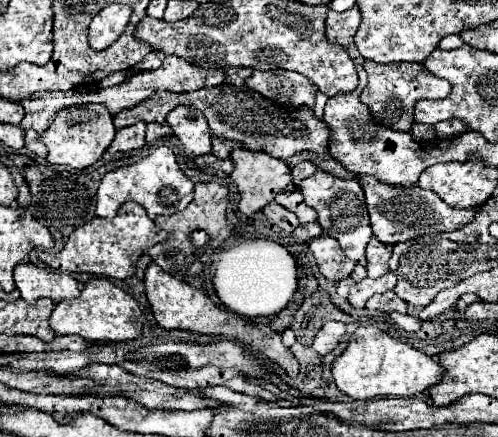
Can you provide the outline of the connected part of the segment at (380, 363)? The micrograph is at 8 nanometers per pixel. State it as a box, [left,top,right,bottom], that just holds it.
[333,325,443,399]

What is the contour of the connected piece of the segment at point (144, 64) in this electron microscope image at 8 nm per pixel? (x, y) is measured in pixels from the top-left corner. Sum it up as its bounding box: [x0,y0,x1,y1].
[135,51,165,71]

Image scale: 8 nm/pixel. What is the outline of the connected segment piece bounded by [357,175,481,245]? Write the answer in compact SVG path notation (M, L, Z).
M361 175L357 179L361 181L361 185L365 189L373 235L385 245L411 241L421 235L435 235L441 231L463 229L465 223L471 223L471 219L475 219L475 215L481 211L481 205L465 207L465 209L449 207L443 199L439 199L439 195L435 195L435 191L421 189L419 185L415 185L415 187L387 187L387 183L379 183L377 179L371 179L365 175Z

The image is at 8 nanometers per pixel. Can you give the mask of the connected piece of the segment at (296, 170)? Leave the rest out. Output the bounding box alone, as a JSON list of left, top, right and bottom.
[289,161,317,189]

